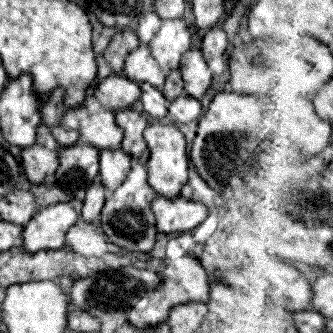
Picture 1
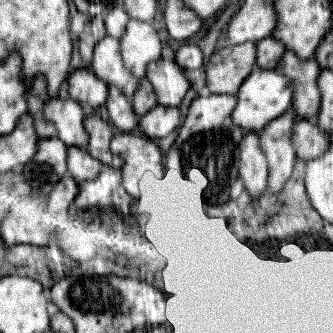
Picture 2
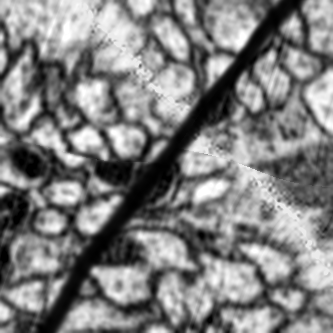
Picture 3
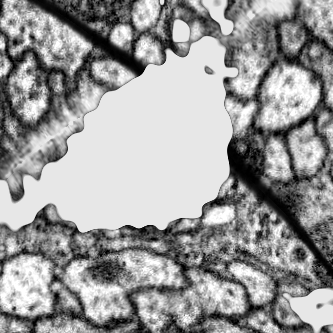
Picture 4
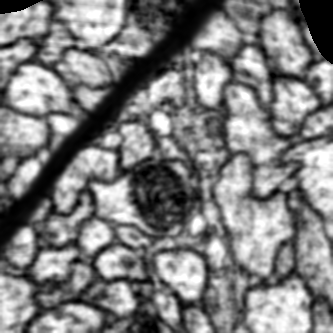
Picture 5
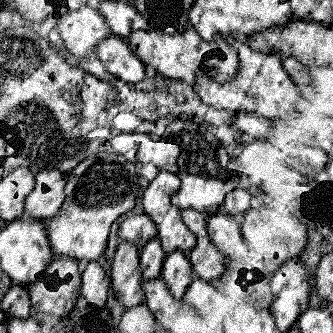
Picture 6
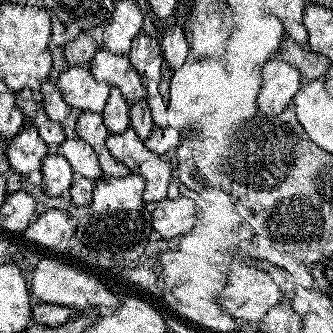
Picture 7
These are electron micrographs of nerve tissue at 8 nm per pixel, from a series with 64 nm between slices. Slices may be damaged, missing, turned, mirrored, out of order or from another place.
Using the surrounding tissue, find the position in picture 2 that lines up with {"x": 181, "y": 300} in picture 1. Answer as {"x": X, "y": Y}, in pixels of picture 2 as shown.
{"x": 148, "y": 329}

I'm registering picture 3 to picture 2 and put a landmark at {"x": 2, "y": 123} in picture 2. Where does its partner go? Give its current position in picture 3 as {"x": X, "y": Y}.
{"x": 16, "y": 126}

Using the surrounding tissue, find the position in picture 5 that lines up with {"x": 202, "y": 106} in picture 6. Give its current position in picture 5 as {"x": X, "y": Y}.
{"x": 213, "y": 185}

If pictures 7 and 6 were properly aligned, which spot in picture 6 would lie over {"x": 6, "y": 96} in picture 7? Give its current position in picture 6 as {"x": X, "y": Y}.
{"x": 278, "y": 313}

